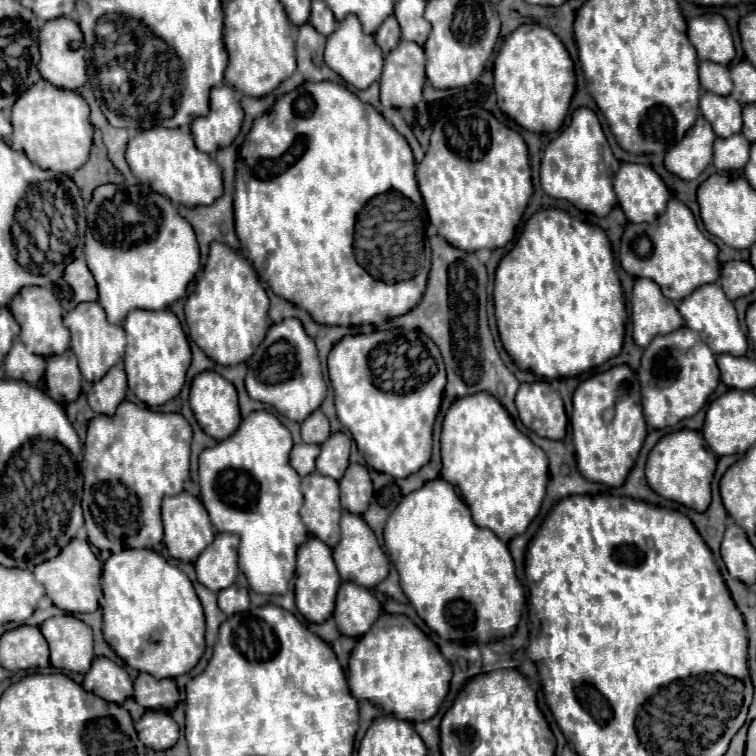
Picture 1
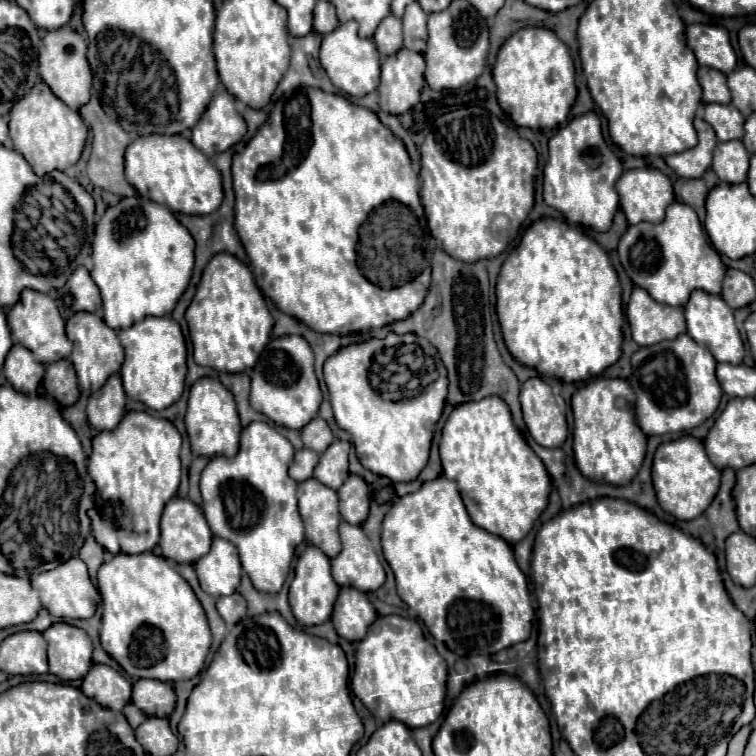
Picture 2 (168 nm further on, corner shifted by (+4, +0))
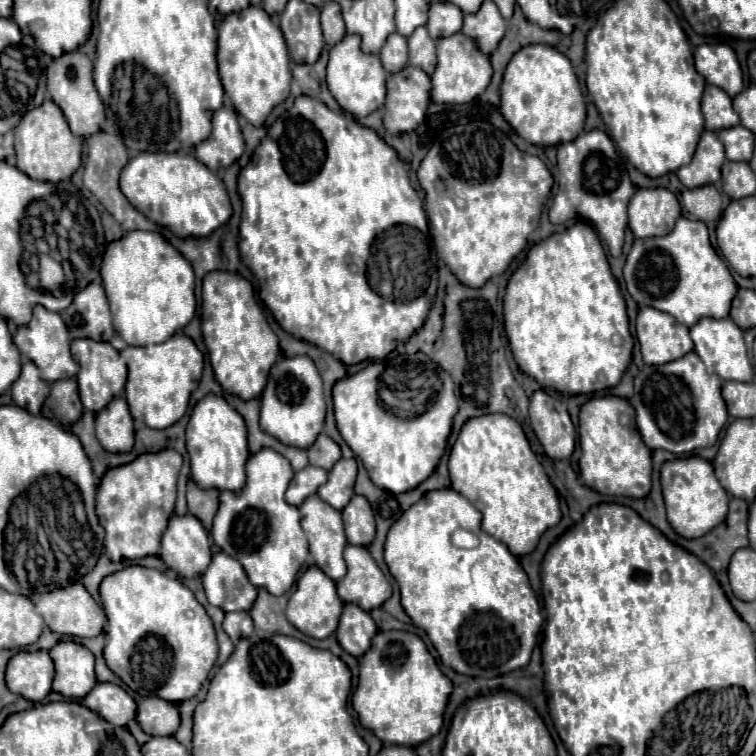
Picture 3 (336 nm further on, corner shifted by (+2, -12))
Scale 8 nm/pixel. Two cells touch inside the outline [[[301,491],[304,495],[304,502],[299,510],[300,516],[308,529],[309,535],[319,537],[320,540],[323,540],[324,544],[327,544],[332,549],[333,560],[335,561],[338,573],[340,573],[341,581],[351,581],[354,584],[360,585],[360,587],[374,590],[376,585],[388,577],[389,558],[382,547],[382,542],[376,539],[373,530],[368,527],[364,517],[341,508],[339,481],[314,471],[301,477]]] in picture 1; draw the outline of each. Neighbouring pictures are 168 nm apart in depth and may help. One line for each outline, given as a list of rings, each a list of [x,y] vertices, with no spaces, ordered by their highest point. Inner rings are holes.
[[[314,471],[301,477],[304,502],[299,510],[309,535],[317,536],[331,549],[341,537],[339,481]]]
[[[343,509],[339,526],[341,537],[332,549],[332,555],[341,581],[351,581],[360,587],[374,590],[375,586],[383,582],[389,573],[390,562],[382,547],[382,542],[376,539],[363,516],[348,512],[348,510]]]

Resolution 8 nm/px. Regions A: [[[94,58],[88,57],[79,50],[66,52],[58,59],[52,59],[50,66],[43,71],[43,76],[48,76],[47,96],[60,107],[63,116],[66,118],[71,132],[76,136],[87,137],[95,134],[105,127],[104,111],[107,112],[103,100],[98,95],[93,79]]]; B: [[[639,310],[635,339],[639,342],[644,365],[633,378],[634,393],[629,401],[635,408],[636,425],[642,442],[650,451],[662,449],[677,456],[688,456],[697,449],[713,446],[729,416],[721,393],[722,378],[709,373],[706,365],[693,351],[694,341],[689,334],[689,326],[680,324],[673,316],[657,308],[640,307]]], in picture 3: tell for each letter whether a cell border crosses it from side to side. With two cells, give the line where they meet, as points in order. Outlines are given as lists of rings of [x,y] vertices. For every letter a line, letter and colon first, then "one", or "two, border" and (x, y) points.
A: one
B: two, border (692, 351), (688, 351), (684, 355), (664, 363), (644, 364)

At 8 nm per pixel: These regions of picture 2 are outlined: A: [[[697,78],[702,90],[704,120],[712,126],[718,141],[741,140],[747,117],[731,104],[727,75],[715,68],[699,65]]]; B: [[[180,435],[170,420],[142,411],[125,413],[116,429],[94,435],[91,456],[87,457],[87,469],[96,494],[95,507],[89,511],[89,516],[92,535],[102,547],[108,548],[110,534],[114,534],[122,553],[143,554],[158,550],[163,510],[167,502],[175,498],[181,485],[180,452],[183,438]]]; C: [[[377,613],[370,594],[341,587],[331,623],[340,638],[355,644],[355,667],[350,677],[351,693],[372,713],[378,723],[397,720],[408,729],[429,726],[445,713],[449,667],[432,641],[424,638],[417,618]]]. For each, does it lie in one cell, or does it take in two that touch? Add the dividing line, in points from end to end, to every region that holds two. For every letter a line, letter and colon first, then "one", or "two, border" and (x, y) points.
A: two, border (730, 103), (705, 103), (702, 105)
B: one
C: two, border (378, 614), (364, 637), (354, 643)

